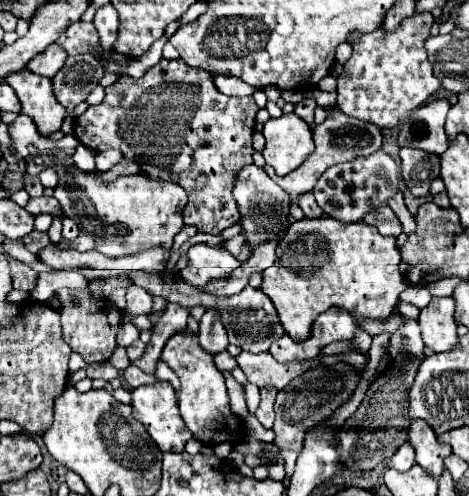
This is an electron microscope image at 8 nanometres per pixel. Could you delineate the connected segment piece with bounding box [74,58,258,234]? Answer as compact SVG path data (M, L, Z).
M162 58L142 78L134 80L130 76L120 76L112 86L108 86L104 100L98 106L90 106L74 122L74 134L86 148L94 152L102 152L108 148L120 150L126 160L138 162L140 172L148 178L180 184L188 192L188 224L194 224L198 232L204 234L220 234L224 228L240 222L240 210L236 208L232 188L236 184L236 176L240 174L240 168L254 162L252 132L256 126L256 112L258 106L252 96L224 96L216 90L214 80L206 70L190 68L180 58Z

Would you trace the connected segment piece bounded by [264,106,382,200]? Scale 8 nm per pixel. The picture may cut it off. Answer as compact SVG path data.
M334 106L334 108L330 110L330 116L326 118L326 122L322 122L322 124L318 124L318 126L314 128L314 144L316 144L316 148L314 148L314 152L304 160L304 164L302 164L298 170L294 170L294 172L290 172L288 176L284 176L284 178L276 176L272 166L268 166L268 164L264 166L266 174L268 174L276 184L280 184L280 186L284 188L284 192L288 192L288 196L292 196L292 200L296 200L298 196L310 192L310 190L316 186L318 178L320 178L330 166L340 164L340 162L350 162L350 160L354 160L354 158L358 158L358 156L368 156L368 154L380 150L382 132L380 132L380 128L376 128L374 124L366 124L366 122L354 120L354 118L350 118L350 116L344 116L344 112L340 112L340 110Z

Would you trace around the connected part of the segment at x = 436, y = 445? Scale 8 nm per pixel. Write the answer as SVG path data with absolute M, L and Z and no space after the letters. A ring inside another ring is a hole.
M412 420L408 428L408 442L416 450L416 462L432 478L438 478L444 470L444 458L452 454L452 448L448 448L448 444L440 444L424 420Z

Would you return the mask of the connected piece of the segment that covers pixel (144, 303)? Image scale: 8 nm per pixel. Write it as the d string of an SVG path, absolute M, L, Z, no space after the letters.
M130 286L126 290L126 314L130 317L138 316L138 314L150 314L150 308L152 308L152 296L140 288L140 286Z

